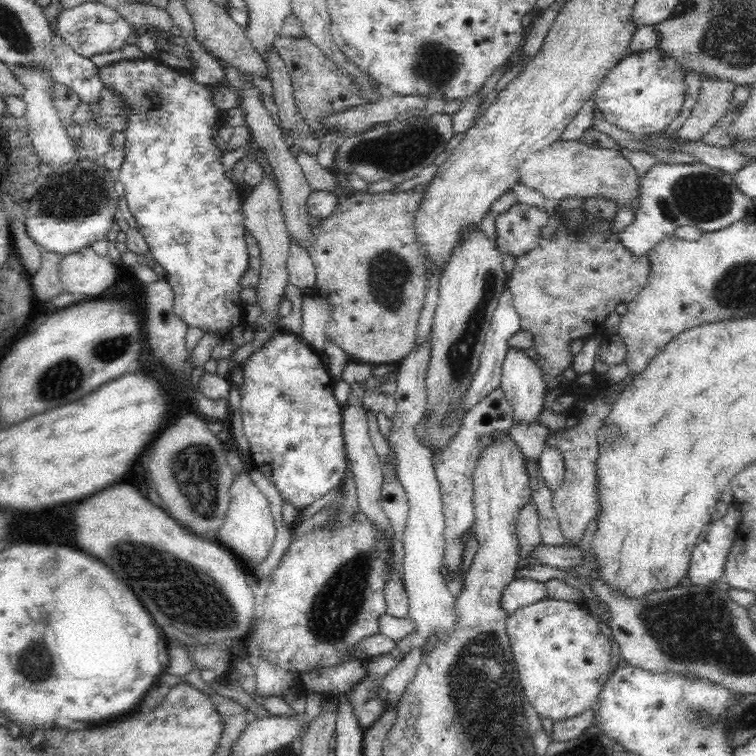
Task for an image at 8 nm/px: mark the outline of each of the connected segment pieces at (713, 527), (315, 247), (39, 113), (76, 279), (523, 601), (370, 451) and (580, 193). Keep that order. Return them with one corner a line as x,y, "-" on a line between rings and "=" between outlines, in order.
728,512
728,516
709,523
705,540
691,552
687,577
692,585
714,584
723,577
724,565
740,521
740,514
734,518
732,512
=
410,189
407,191
384,191
383,193
359,193
354,192
352,198
346,198
342,204
338,201
338,206
328,218
319,219
319,223
314,227
310,226
312,234
312,244
307,250
310,258
315,266
316,282
314,292
310,299
322,300
331,306
330,320
326,323
325,340
332,344
338,345
348,355
353,356
360,364
370,365
398,365
414,348
414,339
416,334
416,326
418,326
418,318
420,311
424,306
425,286
427,278
423,272
423,258
419,252
419,242
415,240
415,232
412,229
413,218
419,207
422,194
=
10,66
8,69
14,71
16,81
24,85
24,92
20,96
26,101
26,116
28,122
28,136
35,148
37,161
43,164
59,166
70,162
76,157
72,141
68,137
68,132
63,128
63,122
59,117
59,112
52,104
49,97
49,88
55,83
55,80
49,73
43,70
37,70
33,66
=
90,247
63,255
60,280
68,294
100,296
115,282
116,265
96,255
=
514,578
503,590
500,607
511,615
520,607
546,599
546,593
544,582
530,578
=
363,382
353,384
349,398
344,404
344,412
342,412
344,448
346,458
352,463
354,479
351,483
357,502
360,502
360,507
362,507
362,513
366,513
366,517
368,517
370,521
380,523
380,525
386,529
388,537
391,537
392,528
389,528
389,524
387,524
388,518
382,510
381,486
384,478
382,475
382,466
380,465
378,454
370,442
366,415
367,410
364,409
363,403
361,402
361,397
366,390
362,383
=
558,140
545,146
539,152
532,154
526,162
522,163
517,170
519,182
538,190
543,194
547,203
554,200
562,200
570,197
580,197
586,200
590,197
606,197
618,203
618,208
632,206
636,212
639,209
639,176
634,167
624,159
616,149
592,148
578,140

